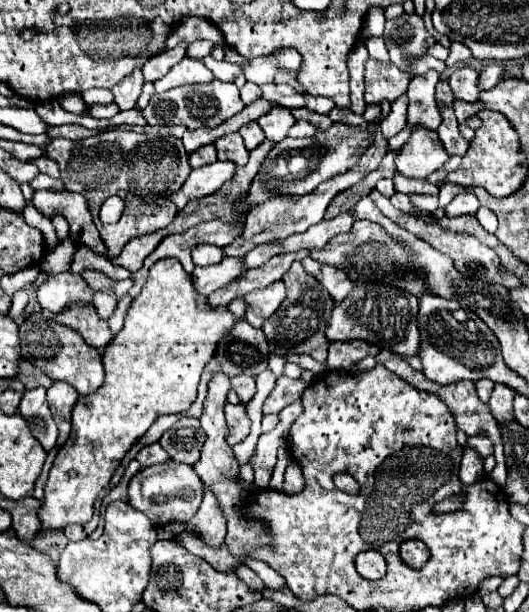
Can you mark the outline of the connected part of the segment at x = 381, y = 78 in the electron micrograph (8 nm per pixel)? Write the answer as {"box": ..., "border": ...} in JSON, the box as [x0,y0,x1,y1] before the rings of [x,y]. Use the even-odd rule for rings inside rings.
{"box":[365,58,411,102],"border":[[[369,58],[365,62],[365,100],[381,102],[381,100],[397,100],[407,92],[411,76],[399,70],[393,62],[379,62]]]}

